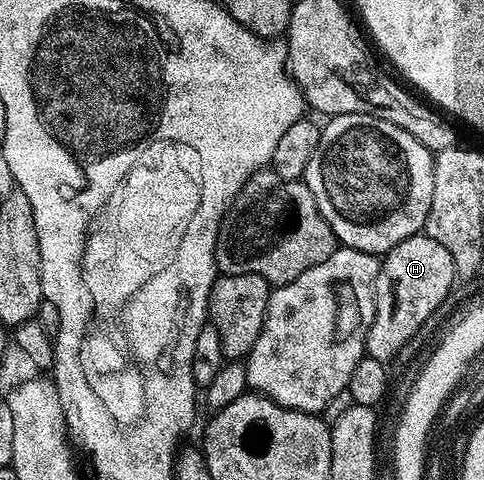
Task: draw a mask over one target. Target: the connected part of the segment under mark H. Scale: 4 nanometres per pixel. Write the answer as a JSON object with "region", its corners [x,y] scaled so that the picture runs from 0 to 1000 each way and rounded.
{"region":[[[864,485],[824,502],[787,540],[787,567],[775,594],[775,660],[758,694],[754,738],[802,758],[862,696],[870,679],[909,644],[936,598],[940,567],[932,527],[888,490]]]}

